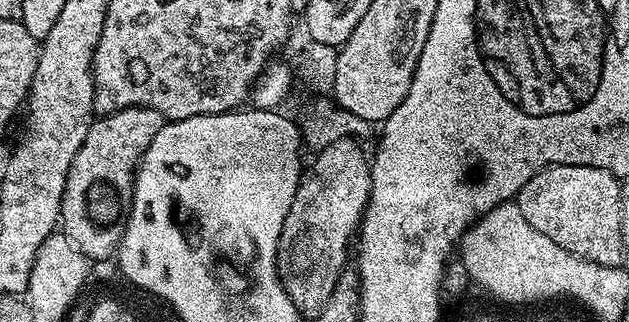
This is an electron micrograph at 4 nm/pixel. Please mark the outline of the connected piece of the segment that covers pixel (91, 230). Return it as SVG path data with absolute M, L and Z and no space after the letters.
M144 106L133 108L121 108L112 114L104 114L92 121L89 132L77 148L77 156L73 156L73 164L69 168L69 176L65 180L65 192L61 204L62 233L66 234L68 240L84 254L88 260L95 258L107 258L116 253L119 242L123 239L123 233L127 227L127 215L131 209L131 198L135 195L135 174L139 171L139 159L153 144L153 136L161 132L165 125L165 119L161 112Z

